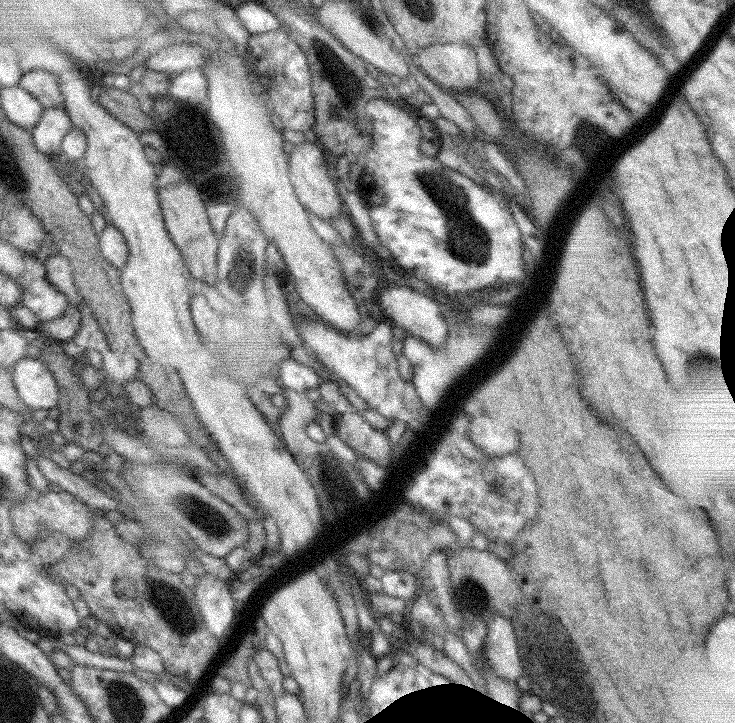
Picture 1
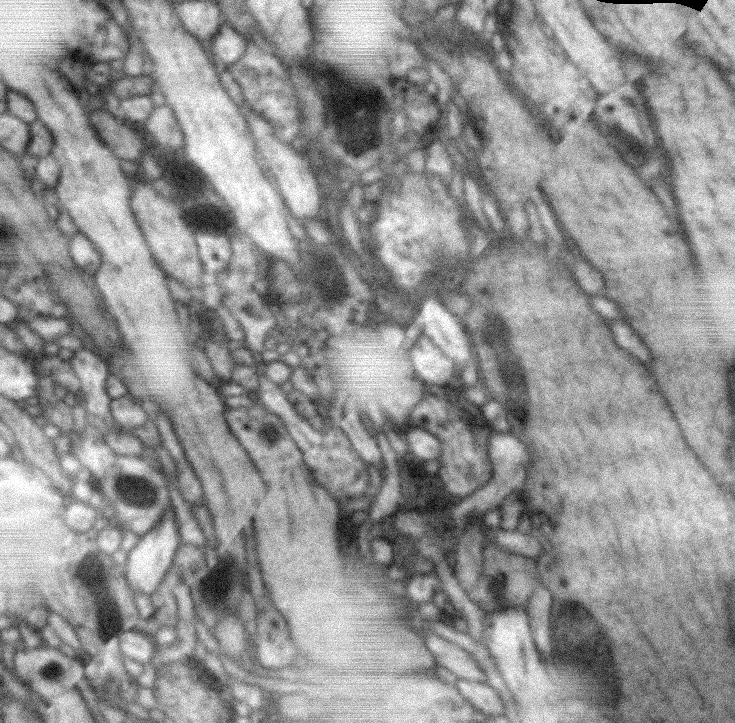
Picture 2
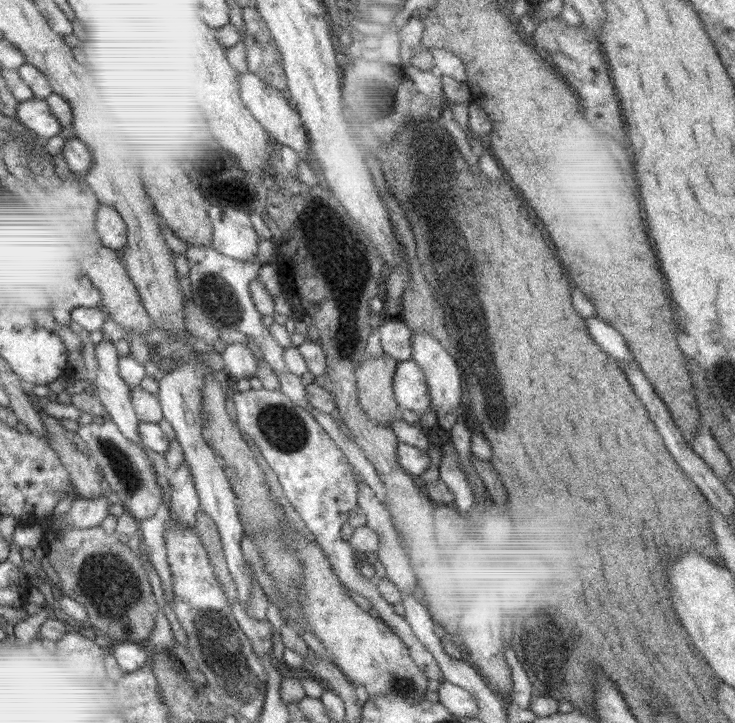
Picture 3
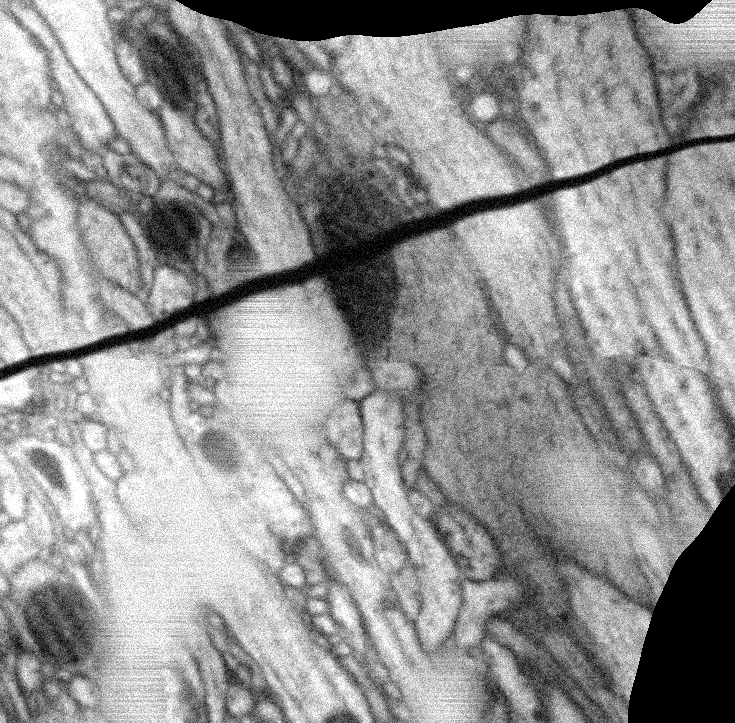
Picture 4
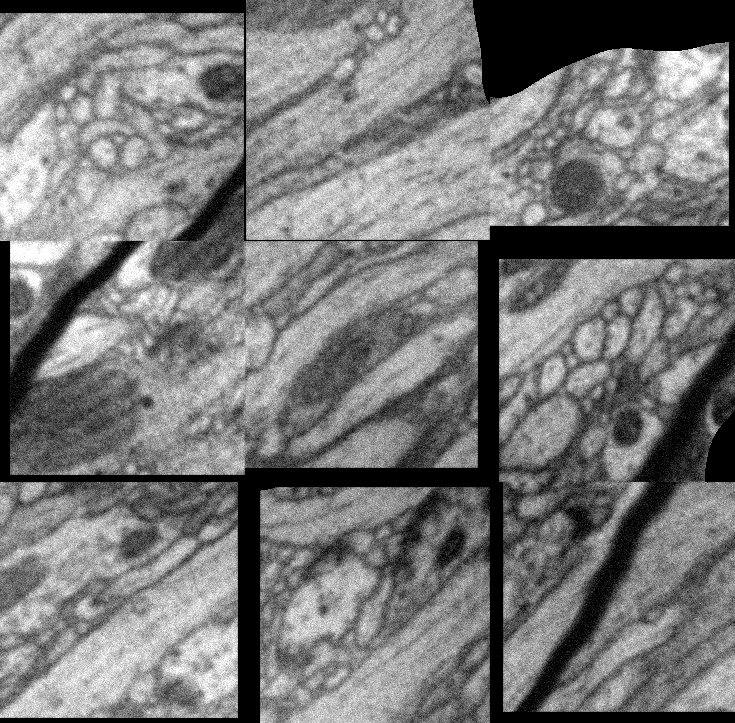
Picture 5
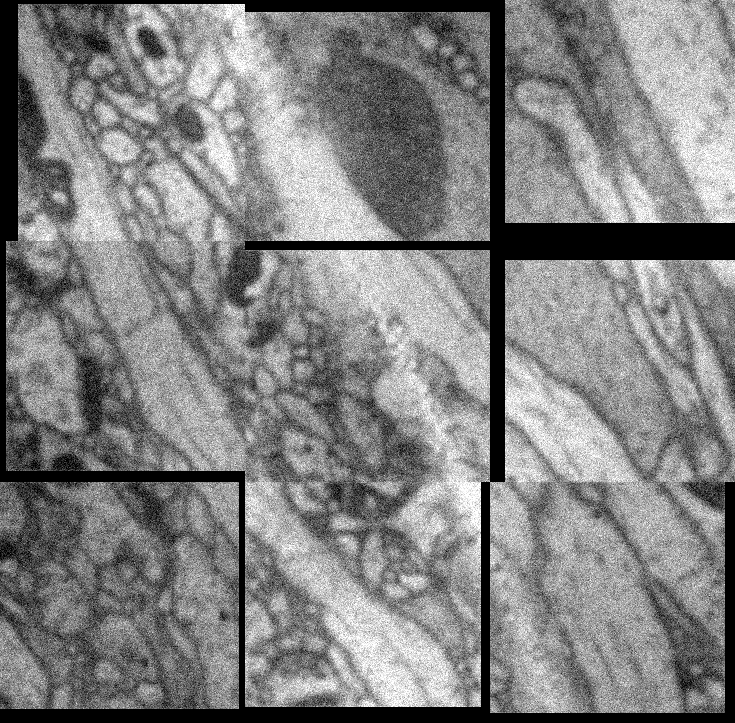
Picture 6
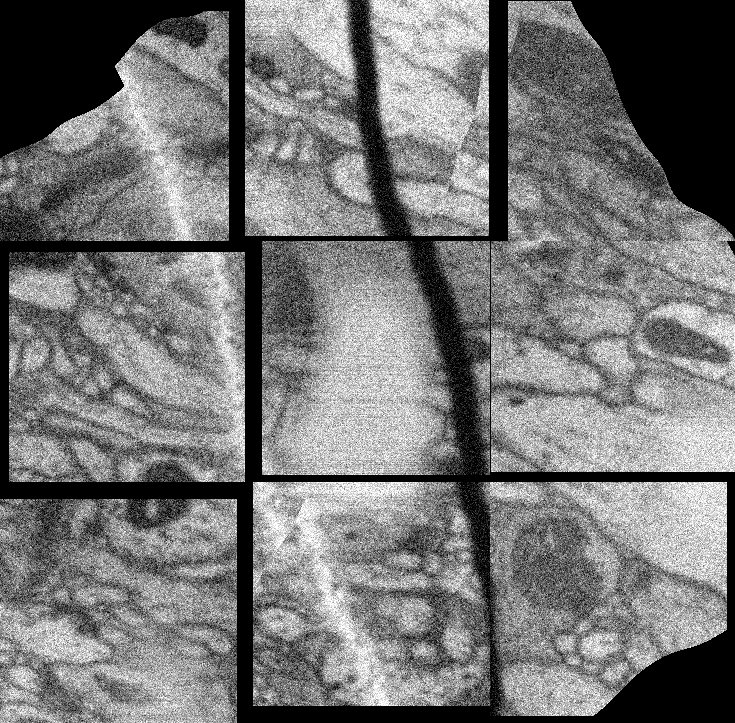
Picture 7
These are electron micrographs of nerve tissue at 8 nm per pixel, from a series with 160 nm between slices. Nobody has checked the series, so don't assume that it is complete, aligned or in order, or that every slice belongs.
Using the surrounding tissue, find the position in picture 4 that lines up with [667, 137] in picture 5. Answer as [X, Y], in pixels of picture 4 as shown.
[30, 516]

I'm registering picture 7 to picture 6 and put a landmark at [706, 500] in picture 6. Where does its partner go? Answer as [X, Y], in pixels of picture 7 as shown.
[702, 352]

